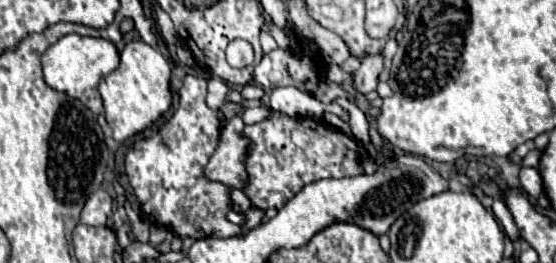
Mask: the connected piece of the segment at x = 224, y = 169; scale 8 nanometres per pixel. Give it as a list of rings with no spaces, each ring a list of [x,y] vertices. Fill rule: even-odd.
[[[234,116],[222,130],[220,144],[212,154],[212,158],[208,160],[208,164],[204,166],[204,176],[224,186],[242,188],[246,182],[244,156],[248,144],[250,142],[242,136],[242,118]]]

